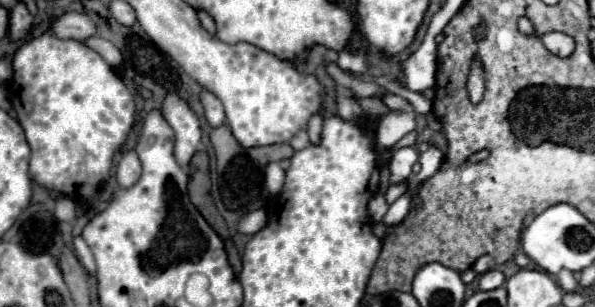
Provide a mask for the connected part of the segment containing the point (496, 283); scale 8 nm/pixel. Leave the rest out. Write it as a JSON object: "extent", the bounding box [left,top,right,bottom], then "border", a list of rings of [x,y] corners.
{"extent":[479,269,505,291],"border":[[[497,269],[487,271],[479,277],[479,289],[481,291],[491,291],[491,289],[497,289],[497,287],[503,287],[503,285],[505,285],[505,275]]]}

